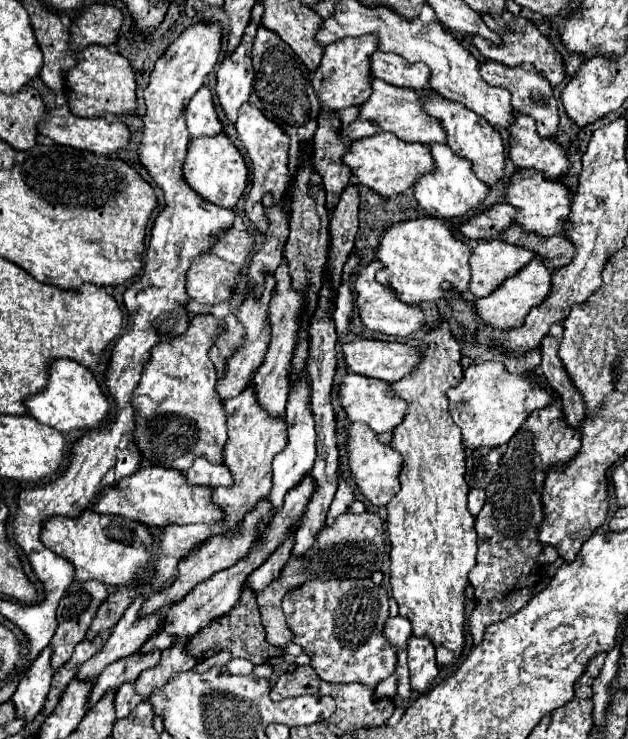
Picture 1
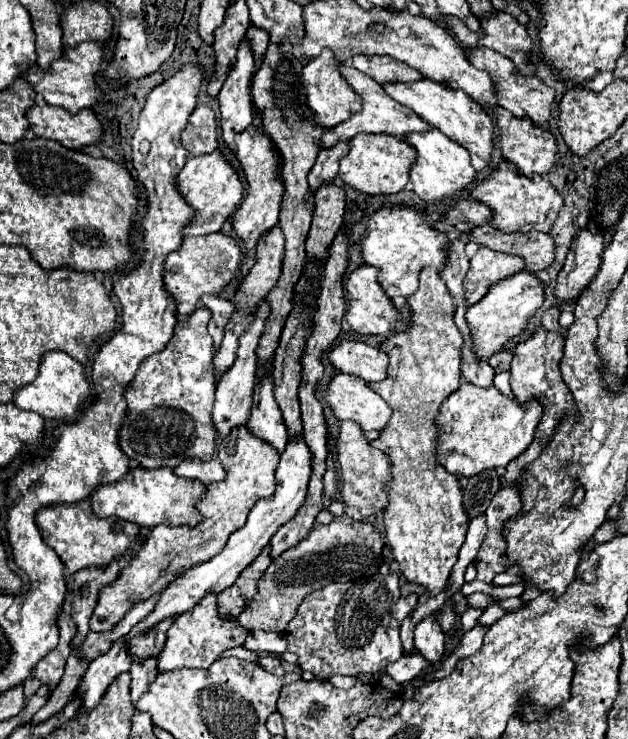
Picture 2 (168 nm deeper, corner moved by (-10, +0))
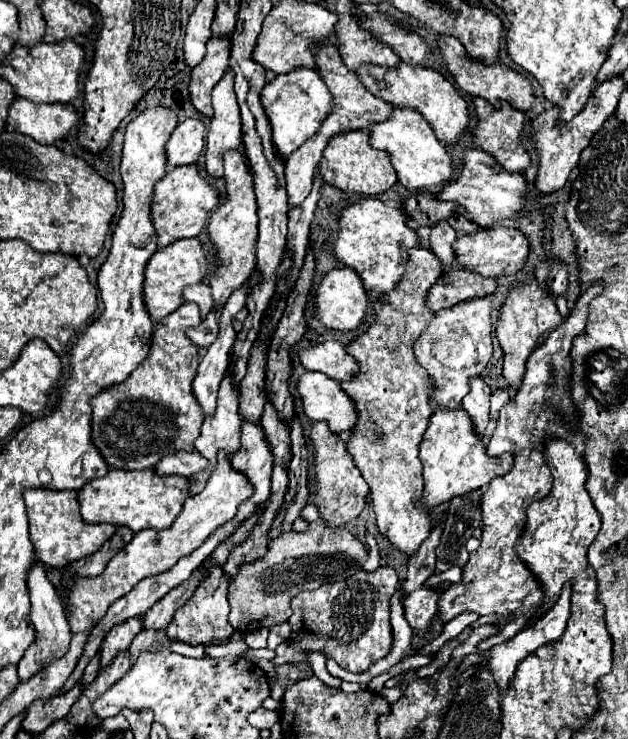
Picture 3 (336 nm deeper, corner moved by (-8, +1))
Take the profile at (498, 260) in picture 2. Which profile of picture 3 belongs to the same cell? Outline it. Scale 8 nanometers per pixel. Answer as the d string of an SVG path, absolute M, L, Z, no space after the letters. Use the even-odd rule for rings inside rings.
M445 269L441 279L427 291L427 307L435 313L445 307L453 307L461 301L487 297L495 291L495 279L469 273L465 269Z

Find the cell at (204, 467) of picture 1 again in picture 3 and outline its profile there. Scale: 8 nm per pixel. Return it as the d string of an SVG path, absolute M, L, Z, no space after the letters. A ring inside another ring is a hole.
M197 451L193 453L173 453L173 455L165 455L165 459L161 459L155 465L155 473L157 475L183 475L189 477L201 469L205 469L209 465L209 461L199 455Z

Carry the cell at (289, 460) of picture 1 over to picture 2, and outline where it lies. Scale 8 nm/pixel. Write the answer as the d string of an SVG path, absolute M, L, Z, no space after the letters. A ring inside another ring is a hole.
M301 436L291 438L287 442L287 448L285 448L285 452L281 456L281 462L277 466L277 472L275 472L275 478L277 478L277 490L275 490L275 494L269 496L269 498L263 498L263 500L259 500L259 504L255 504L255 508L249 512L247 524L243 528L235 530L229 536L225 548L217 556L213 556L211 560L207 560L203 564L195 564L195 568L189 568L183 574L179 574L159 594L159 600L155 604L155 610L145 620L141 620L129 632L127 638L133 640L137 636L143 636L151 628L155 628L161 620L175 618L175 616L181 616L181 614L189 612L207 594L217 594L217 592L223 592L225 588L229 588L237 580L237 576L257 558L257 554L261 552L261 548L265 548L269 544L269 540L277 532L277 528L283 526L287 520L291 520L291 516L295 516L295 512L299 512L299 504L303 504L303 500L307 496L307 480L311 476L311 460L313 460L313 456L311 456L311 450L307 448L307 442Z

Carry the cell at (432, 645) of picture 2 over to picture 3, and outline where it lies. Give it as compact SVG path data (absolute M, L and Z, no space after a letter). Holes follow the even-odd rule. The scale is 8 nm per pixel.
M421 587L405 595L403 599L405 619L415 633L427 633L427 627L437 613L437 599L439 599L439 593L427 587Z

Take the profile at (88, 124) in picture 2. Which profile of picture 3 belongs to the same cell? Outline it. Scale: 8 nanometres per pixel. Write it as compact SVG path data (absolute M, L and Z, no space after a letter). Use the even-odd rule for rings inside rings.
M15 97L9 105L9 115L5 119L7 127L29 135L37 143L53 145L65 139L67 133L77 125L77 111L71 103L29 103L29 99Z

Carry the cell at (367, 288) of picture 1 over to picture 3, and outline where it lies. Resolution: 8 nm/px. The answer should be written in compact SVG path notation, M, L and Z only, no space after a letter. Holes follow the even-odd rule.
M349 267L343 269L331 269L325 273L325 277L319 283L319 289L313 297L313 307L315 307L315 319L323 323L329 329L339 329L339 331L353 331L361 325L365 311L367 311L369 299L365 293L365 287L361 283L361 277L357 277Z

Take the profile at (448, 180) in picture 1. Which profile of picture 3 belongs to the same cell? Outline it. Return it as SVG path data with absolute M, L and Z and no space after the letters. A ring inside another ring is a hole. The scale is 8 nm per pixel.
M395 107L389 115L389 119L369 125L369 145L373 149L385 151L391 157L391 165L397 173L397 179L403 187L411 191L419 189L437 189L451 181L453 167L451 167L451 157L447 155L447 149L437 141L433 129L429 123L421 117L421 113L413 107Z

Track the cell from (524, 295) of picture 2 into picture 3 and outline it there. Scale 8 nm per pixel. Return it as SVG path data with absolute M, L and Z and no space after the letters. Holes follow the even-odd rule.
M487 297L469 299L455 307L441 309L435 313L435 317L425 327L425 331L413 347L417 363L429 373L433 383L433 391L429 393L429 405L433 407L433 411L451 411L461 405L463 395L467 395L469 391L469 379L481 375L481 371L493 355L491 331L491 301Z

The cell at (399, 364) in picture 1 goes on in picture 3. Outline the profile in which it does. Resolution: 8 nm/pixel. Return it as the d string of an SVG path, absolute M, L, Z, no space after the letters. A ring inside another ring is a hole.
M325 341L315 347L303 347L297 351L299 363L307 371L319 371L339 381L347 381L359 371L357 361L345 353L345 347L337 341Z

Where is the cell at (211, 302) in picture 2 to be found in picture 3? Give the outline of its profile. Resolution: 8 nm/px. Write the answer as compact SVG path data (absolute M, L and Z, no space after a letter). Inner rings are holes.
M197 283L197 285L185 287L183 299L197 303L199 311L201 311L201 317L205 317L213 309L213 297L211 297L211 289L209 289L207 283Z

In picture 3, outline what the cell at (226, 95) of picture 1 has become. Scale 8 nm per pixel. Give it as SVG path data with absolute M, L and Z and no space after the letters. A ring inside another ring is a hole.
M229 69L213 89L213 117L205 139L205 171L219 179L223 173L223 155L241 145L241 113L233 91L233 71Z

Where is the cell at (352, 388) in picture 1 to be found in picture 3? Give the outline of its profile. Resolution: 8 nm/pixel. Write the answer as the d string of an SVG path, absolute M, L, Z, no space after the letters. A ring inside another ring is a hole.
M305 371L297 379L297 393L309 421L327 421L329 431L349 431L357 419L355 403L339 389L339 381L323 373Z

